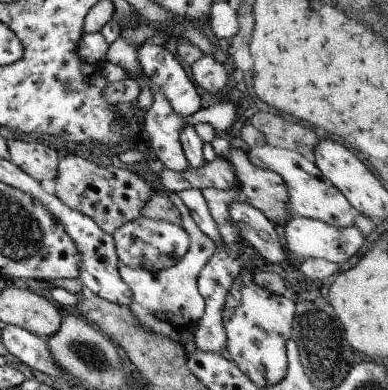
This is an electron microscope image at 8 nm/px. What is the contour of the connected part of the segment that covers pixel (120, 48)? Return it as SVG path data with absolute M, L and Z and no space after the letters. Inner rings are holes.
M119 35L108 45L104 60L119 66L127 74L128 78L138 82L140 86L144 86L144 76L137 59L138 46L140 45L128 42L126 38Z

